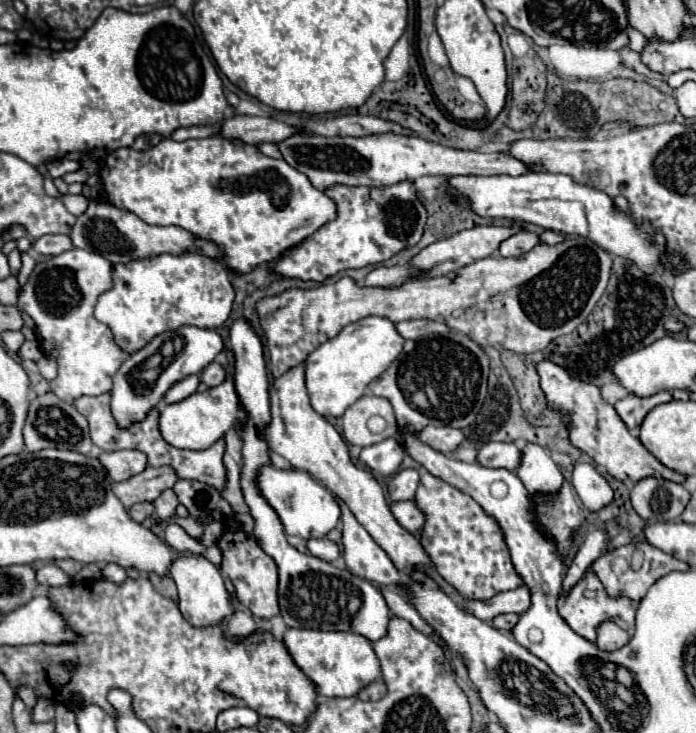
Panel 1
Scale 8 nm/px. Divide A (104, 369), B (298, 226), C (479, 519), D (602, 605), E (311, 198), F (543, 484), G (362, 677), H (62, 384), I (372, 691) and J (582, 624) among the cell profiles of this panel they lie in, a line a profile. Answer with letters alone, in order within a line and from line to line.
A H
B E
C
D J
F
G
I

